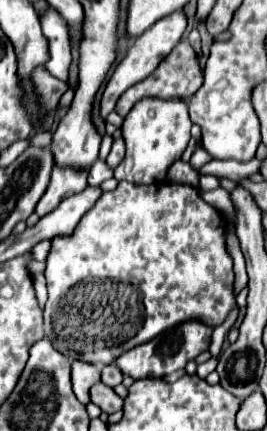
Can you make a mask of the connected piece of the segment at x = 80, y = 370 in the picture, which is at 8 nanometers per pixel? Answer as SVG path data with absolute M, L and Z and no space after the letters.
M74 360L72 364L72 386L74 386L74 394L82 404L90 402L88 390L92 384L96 384L100 380L100 370L88 362L80 362Z

